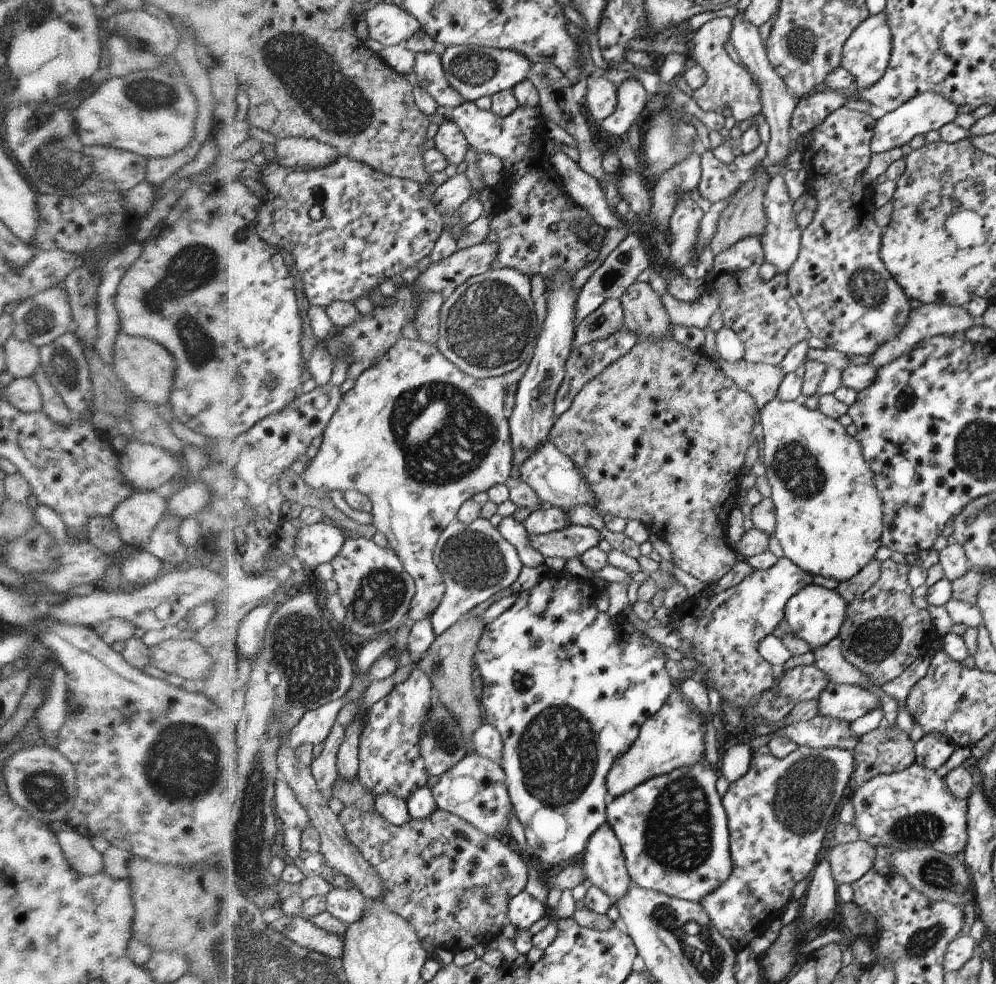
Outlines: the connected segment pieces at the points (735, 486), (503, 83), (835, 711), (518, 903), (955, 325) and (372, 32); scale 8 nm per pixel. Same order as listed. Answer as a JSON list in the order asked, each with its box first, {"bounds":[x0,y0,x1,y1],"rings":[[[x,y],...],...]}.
[{"bounds":[550,338,756,586],"rings":[[[666,338],[658,342],[637,342],[628,354],[610,364],[602,374],[598,374],[592,382],[588,382],[572,401],[572,406],[555,419],[550,440],[552,444],[568,455],[570,460],[584,474],[594,498],[596,508],[602,514],[620,516],[624,520],[640,520],[648,530],[656,534],[670,546],[674,566],[705,582],[708,586],[728,574],[736,564],[736,554],[726,544],[726,518],[728,512],[738,506],[736,496],[740,492],[740,468],[744,466],[744,458],[748,448],[754,444],[754,424],[756,424],[756,403],[751,394],[740,390],[736,383],[703,351],[692,352],[682,346],[675,338]]]},{"bounds":[442,45,531,102],"rings":[[[456,45],[450,46],[442,55],[450,84],[460,91],[467,101],[474,102],[482,96],[494,96],[500,91],[510,91],[529,77],[531,62],[520,52],[498,50],[492,47]]]},{"bounds":[818,683,882,723],"rings":[[[829,683],[818,696],[820,715],[848,723],[881,706],[882,702],[874,692],[851,684]]]},{"bounds":[507,888,549,929],"rings":[[[526,888],[519,893],[507,907],[507,920],[516,929],[529,929],[534,922],[549,914],[549,909],[540,899],[534,898]]]},{"bounds":[868,303,979,368],"rings":[[[930,303],[923,304],[922,306],[911,310],[910,316],[908,316],[908,322],[904,326],[900,333],[896,334],[894,338],[890,338],[888,342],[880,344],[880,347],[876,350],[876,353],[868,357],[868,365],[874,366],[874,368],[879,368],[886,364],[890,364],[892,360],[904,356],[904,354],[909,354],[926,338],[932,338],[932,336],[954,336],[958,332],[966,332],[972,326],[978,324],[979,319],[973,318],[970,313],[968,313],[966,307],[950,306],[947,304]]]},{"bounds":[366,1,422,47],"rings":[[[383,1],[366,12],[369,36],[385,47],[403,45],[414,37],[422,24],[403,7]]]}]

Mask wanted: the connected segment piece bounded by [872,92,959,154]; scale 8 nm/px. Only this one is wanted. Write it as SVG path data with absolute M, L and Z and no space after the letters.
M940 92L918 94L900 108L884 114L877 120L875 136L872 141L872 154L882 154L900 148L904 144L910 144L912 138L917 135L926 135L930 130L940 130L945 124L952 123L957 114L959 114L958 106L944 98Z

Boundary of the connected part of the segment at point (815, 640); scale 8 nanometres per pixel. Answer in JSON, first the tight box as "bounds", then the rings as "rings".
{"bounds":[786,583,847,653],"rings":[[[814,583],[799,590],[787,604],[786,622],[790,624],[796,637],[801,638],[810,646],[814,653],[816,648],[826,646],[840,634],[843,622],[847,618],[847,601],[837,590],[827,589]]]}

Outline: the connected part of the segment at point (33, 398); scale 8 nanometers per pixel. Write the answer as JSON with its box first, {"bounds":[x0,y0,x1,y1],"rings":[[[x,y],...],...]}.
{"bounds":[4,376,43,414],"rings":[[[31,376],[12,380],[4,392],[4,398],[20,412],[30,414],[43,410],[40,385]]]}

